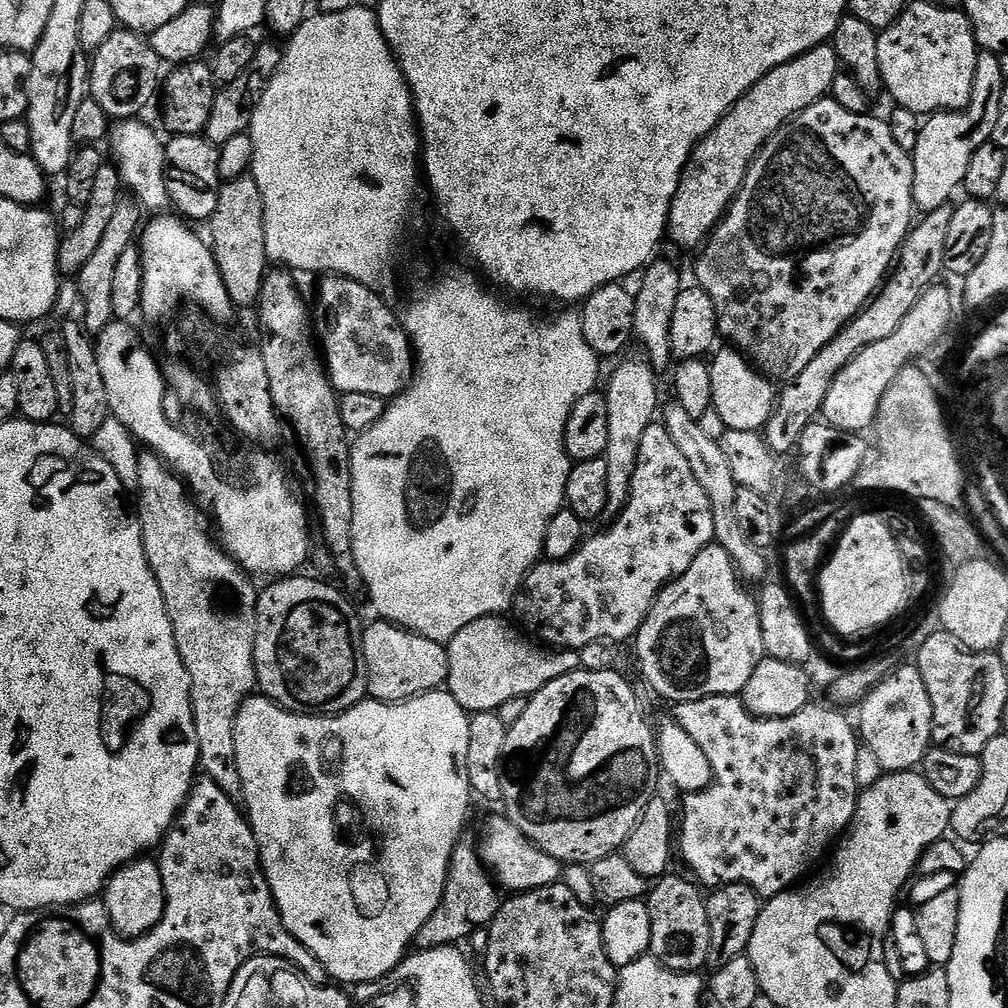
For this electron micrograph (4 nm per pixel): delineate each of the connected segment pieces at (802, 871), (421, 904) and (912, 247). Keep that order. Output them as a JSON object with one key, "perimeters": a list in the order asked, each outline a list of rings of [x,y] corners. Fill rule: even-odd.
{"perimeters":[[[[707,696],[701,700],[691,700],[675,705],[674,719],[676,724],[682,726],[682,730],[686,730],[686,734],[690,734],[690,738],[694,738],[694,742],[698,742],[698,746],[702,746],[706,758],[710,758],[712,765],[724,764],[724,768],[717,767],[715,769],[714,783],[711,787],[700,792],[687,793],[683,797],[684,813],[681,816],[679,813],[678,816],[679,855],[680,852],[684,855],[685,862],[692,867],[693,874],[691,873],[691,875],[705,889],[715,890],[723,888],[726,884],[745,884],[756,891],[757,896],[761,898],[771,898],[780,892],[787,892],[797,882],[803,881],[809,875],[807,872],[827,854],[828,847],[832,843],[835,845],[851,829],[852,819],[856,813],[856,804],[860,801],[862,791],[858,782],[858,750],[862,747],[862,741],[853,721],[851,724],[840,713],[843,711],[839,707],[827,708],[824,704],[816,703],[810,702],[801,712],[790,718],[768,718],[759,714],[753,715],[744,705],[740,696]]],[[[447,690],[421,692],[419,696],[403,702],[385,702],[366,698],[362,703],[335,716],[304,716],[300,712],[287,712],[263,694],[253,694],[242,702],[234,722],[234,750],[238,754],[238,774],[242,774],[243,807],[248,824],[258,842],[260,864],[272,891],[272,899],[280,912],[286,930],[327,970],[333,981],[344,984],[372,984],[392,972],[400,964],[396,951],[404,939],[415,941],[418,930],[438,910],[438,902],[448,884],[448,867],[452,865],[450,853],[465,835],[464,823],[472,808],[474,793],[468,759],[470,758],[470,716]]],[[[951,203],[938,206],[938,210],[923,213],[913,223],[912,231],[900,247],[894,267],[880,291],[864,305],[851,324],[847,324],[826,347],[818,350],[818,358],[813,358],[806,370],[798,374],[798,378],[787,381],[779,389],[776,407],[762,429],[768,449],[777,457],[783,458],[787,452],[797,451],[802,434],[823,413],[826,393],[830,391],[830,386],[834,386],[834,378],[842,374],[844,367],[866,346],[874,346],[874,342],[883,342],[885,338],[890,338],[890,334],[894,334],[894,330],[902,326],[906,314],[914,310],[915,303],[922,297],[923,292],[941,279],[940,272],[945,271],[946,262],[946,233],[950,230],[952,219],[954,207]]]]}

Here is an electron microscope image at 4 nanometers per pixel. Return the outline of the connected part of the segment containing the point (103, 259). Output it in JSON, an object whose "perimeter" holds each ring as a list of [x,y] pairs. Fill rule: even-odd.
{"perimeter":[[[121,199],[106,226],[106,231],[102,233],[102,242],[98,242],[94,254],[75,277],[78,308],[81,313],[84,311],[84,317],[82,317],[84,331],[93,338],[99,336],[102,330],[106,330],[106,326],[114,319],[114,269],[118,266],[119,255],[133,245],[141,231],[140,215],[142,215],[142,209],[135,199]]]}

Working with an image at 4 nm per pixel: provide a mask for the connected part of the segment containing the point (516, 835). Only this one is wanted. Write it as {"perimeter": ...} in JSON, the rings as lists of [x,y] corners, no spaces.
{"perimeter":[[[499,815],[485,826],[484,833],[478,839],[480,857],[484,859],[484,864],[497,885],[505,893],[519,894],[557,883],[561,879],[560,861],[543,852],[530,838],[526,838],[526,834],[522,834],[522,830],[518,830],[518,826],[514,826],[514,822],[507,815]]]}

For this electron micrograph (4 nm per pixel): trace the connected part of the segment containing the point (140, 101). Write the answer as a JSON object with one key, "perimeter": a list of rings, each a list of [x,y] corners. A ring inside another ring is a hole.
{"perimeter":[[[118,30],[110,34],[110,38],[106,38],[106,42],[102,42],[102,46],[98,46],[96,52],[91,53],[90,67],[86,72],[86,88],[90,93],[90,99],[98,102],[98,106],[102,106],[102,110],[108,117],[115,118],[117,121],[131,120],[139,117],[140,111],[151,100],[153,103],[158,92],[158,85],[162,80],[160,68],[162,69],[162,61],[154,54],[151,43],[141,33]]]}

